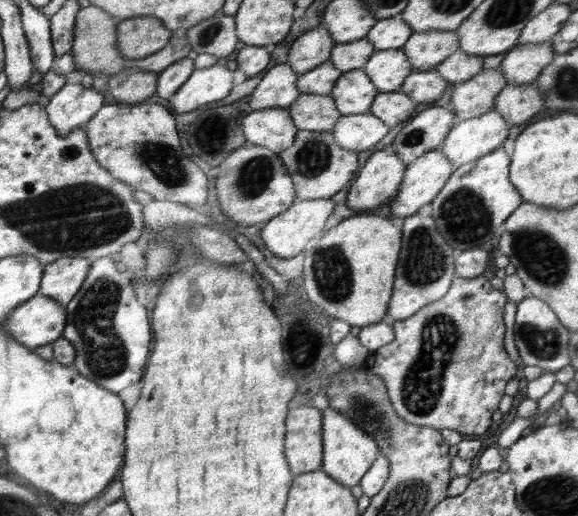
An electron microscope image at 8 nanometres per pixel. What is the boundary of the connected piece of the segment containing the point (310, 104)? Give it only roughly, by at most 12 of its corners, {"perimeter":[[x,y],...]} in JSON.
{"perimeter":[[301,95],[287,109],[299,131],[331,131],[333,97]]}

